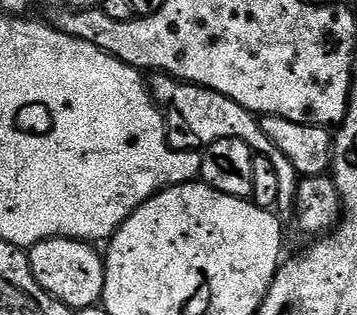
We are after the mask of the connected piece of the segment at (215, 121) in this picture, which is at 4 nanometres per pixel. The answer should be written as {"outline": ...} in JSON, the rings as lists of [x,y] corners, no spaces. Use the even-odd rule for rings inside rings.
{"outline":[[[163,73],[153,74],[151,78],[152,98],[161,108],[173,107],[180,114],[181,121],[188,126],[189,133],[200,142],[200,145],[217,143],[223,139],[233,139],[245,143],[252,150],[253,155],[268,158],[270,165],[274,165],[274,169],[278,172],[276,207],[281,212],[293,210],[298,182],[296,170],[294,165],[290,165],[286,153],[282,153],[282,149],[278,149],[278,145],[274,145],[274,141],[270,141],[270,137],[266,137],[257,116],[253,115],[251,111],[247,111],[242,105],[238,105],[238,101],[230,101],[230,97],[226,97],[222,93],[214,93],[205,87],[196,87],[193,83],[181,83],[180,80],[172,78],[171,75]]]}

